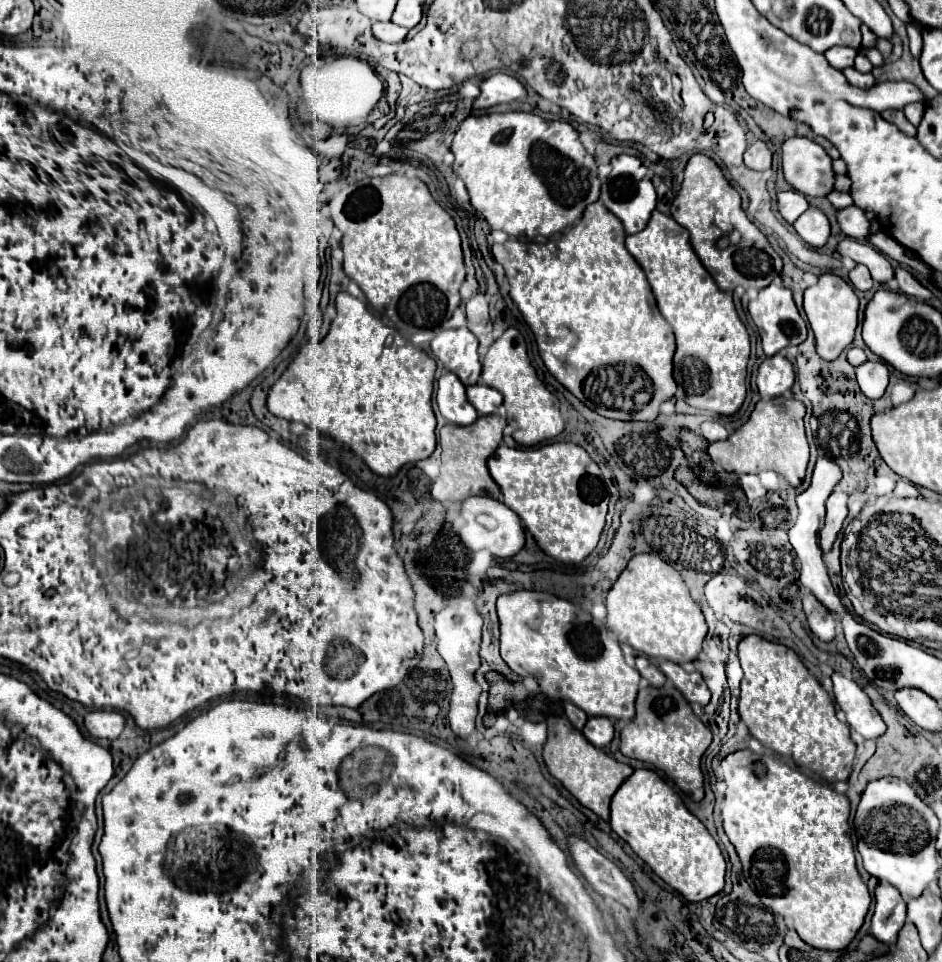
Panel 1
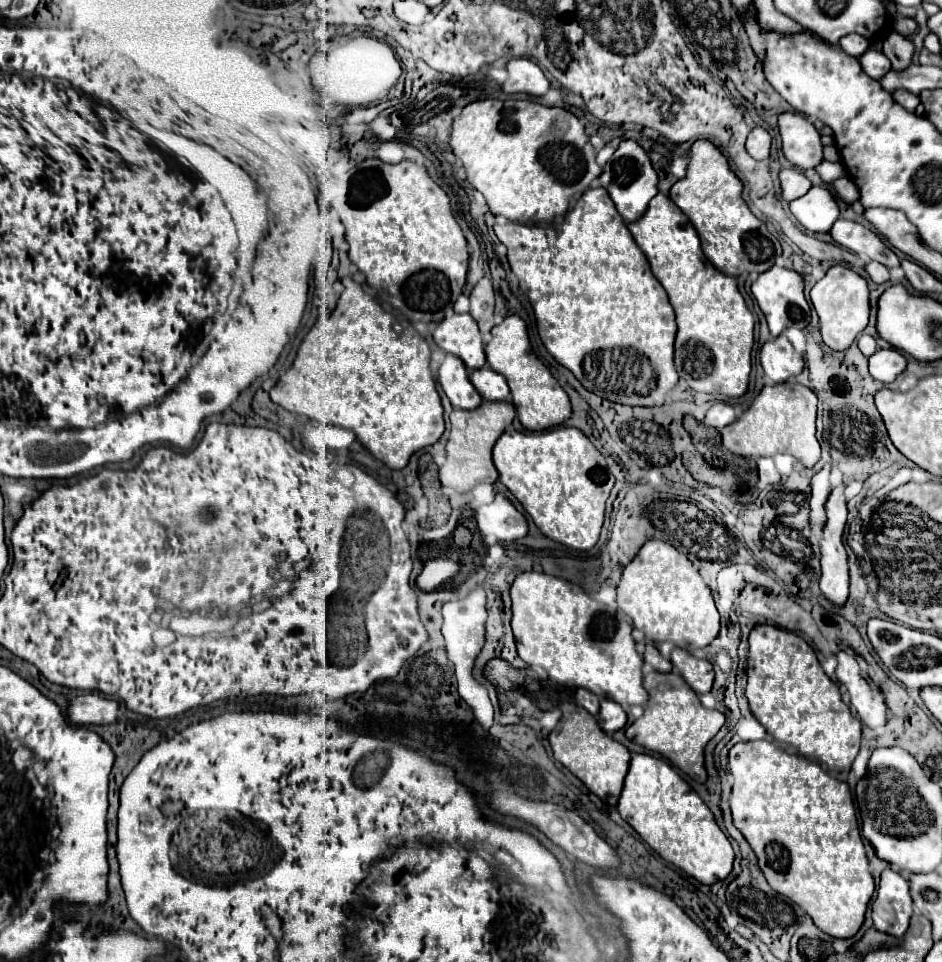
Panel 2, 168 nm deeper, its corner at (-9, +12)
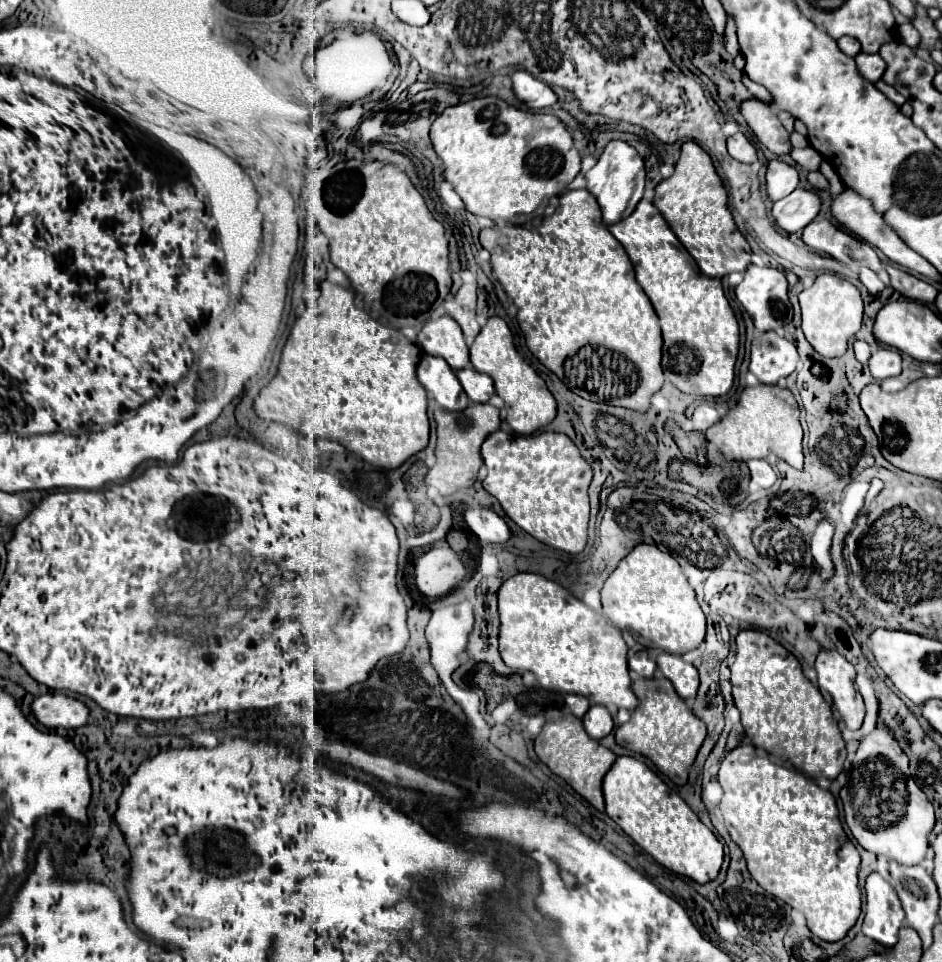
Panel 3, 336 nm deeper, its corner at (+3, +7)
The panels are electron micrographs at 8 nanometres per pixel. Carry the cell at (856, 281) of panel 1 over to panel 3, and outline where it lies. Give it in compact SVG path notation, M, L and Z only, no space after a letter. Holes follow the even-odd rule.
M861 268L859 280L863 282L863 286L865 286L871 294L879 294L879 292L885 288L883 282L877 278L877 274L875 274L873 270L869 270L869 268Z

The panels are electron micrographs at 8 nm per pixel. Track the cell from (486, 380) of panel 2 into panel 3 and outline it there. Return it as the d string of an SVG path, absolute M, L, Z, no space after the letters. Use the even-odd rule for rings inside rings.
M471 366L459 370L457 378L459 378L461 386L465 388L471 402L489 402L489 398L495 394L493 380L489 376L485 376L485 374L477 372Z

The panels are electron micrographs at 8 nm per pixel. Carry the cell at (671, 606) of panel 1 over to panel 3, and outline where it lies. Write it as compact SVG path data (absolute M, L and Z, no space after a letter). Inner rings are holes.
M637 544L615 568L615 572L607 578L601 590L601 604L605 616L619 628L627 630L639 644L647 648L659 648L671 654L685 654L697 648L705 640L705 614L695 598L695 590L689 586L679 562L669 554L659 550L657 546Z

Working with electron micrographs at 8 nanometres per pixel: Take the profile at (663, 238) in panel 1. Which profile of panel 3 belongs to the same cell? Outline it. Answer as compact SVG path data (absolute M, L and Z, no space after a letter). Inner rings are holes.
M647 198L637 204L631 216L609 226L609 230L629 254L637 272L637 282L643 286L659 316L663 332L661 366L665 378L685 394L727 394L735 378L739 324L723 294L721 280L701 274L693 256L687 254L663 214Z

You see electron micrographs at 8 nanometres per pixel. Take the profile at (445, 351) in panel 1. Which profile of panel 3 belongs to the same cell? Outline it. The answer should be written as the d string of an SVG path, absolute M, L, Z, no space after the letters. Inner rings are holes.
M451 316L429 320L417 336L417 346L431 356L441 356L455 372L469 364L469 348L459 324Z

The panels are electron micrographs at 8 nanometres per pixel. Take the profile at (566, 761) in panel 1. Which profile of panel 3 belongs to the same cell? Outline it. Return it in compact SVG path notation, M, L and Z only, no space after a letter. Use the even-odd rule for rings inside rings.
M551 708L545 712L545 726L543 732L535 738L535 752L539 756L539 760L559 778L563 778L577 794L581 794L591 806L595 806L599 812L605 810L605 802L603 802L603 778L607 774L607 770L613 766L613 760L617 760L617 756L601 746L597 740L589 738L589 734L585 732L583 724L579 718L575 718L569 708Z

